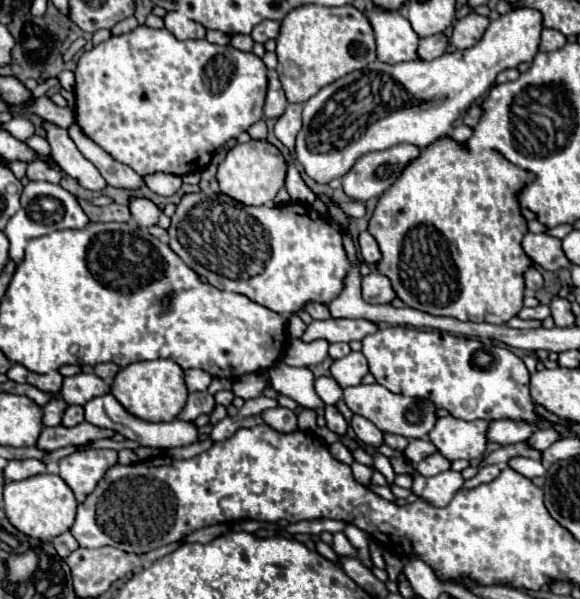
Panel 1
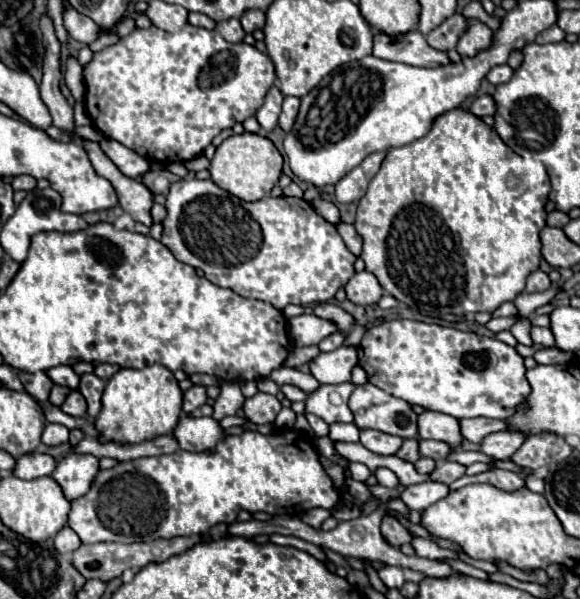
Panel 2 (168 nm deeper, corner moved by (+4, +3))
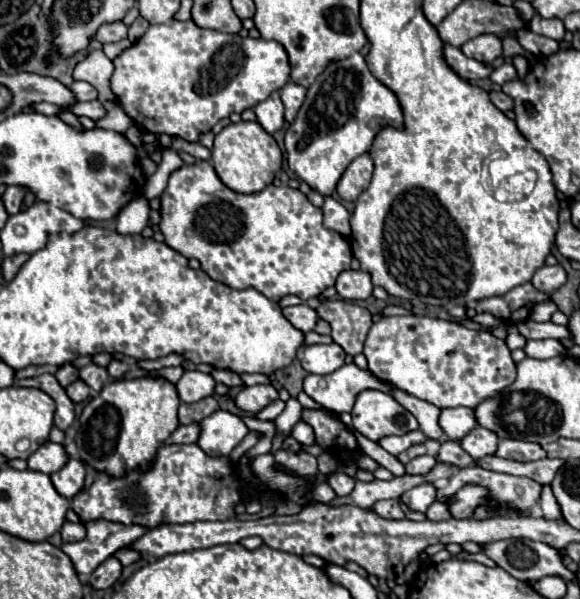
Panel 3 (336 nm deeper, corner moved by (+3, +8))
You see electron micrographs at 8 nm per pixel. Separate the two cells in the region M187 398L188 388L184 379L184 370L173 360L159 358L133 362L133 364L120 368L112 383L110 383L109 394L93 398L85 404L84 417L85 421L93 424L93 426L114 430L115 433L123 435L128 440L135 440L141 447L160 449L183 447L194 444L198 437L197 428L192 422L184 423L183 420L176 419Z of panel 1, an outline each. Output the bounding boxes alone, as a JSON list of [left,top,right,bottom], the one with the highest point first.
[[110,359,188,422],[84,393,197,449]]

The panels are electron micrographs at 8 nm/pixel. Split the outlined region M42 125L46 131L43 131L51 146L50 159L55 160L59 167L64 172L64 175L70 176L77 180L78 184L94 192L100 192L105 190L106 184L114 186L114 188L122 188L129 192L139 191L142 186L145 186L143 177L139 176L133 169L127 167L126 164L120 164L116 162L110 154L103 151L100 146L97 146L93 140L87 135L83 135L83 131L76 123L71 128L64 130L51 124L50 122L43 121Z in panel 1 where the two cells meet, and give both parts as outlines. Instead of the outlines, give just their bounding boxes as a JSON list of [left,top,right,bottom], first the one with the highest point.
[[43,121,106,192],[68,123,146,192]]

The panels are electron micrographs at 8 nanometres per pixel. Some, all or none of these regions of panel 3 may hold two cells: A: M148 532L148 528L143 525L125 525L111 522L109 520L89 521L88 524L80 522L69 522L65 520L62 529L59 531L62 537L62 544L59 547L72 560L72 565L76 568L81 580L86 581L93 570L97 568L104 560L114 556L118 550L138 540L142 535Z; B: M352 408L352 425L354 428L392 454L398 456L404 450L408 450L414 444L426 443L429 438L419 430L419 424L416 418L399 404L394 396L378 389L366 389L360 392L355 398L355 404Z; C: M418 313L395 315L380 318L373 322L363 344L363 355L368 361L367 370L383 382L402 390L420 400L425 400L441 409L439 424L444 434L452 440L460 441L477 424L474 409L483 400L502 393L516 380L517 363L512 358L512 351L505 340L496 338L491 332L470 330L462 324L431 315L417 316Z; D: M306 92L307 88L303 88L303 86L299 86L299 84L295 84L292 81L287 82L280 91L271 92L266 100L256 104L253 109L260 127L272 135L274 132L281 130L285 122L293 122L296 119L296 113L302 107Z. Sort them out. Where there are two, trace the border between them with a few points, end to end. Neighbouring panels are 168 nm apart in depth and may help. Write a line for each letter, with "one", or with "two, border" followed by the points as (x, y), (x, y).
A: two, border (85, 524), (86, 533), (84, 537), (77, 541), (62, 543)
B: two, border (418, 429), (413, 429), (403, 434), (383, 435), (377, 440)
C: two, border (441, 409), (459, 405), (473, 409)
D: two, border (279, 91), (278, 93), (284, 108), (283, 117), (285, 121)

